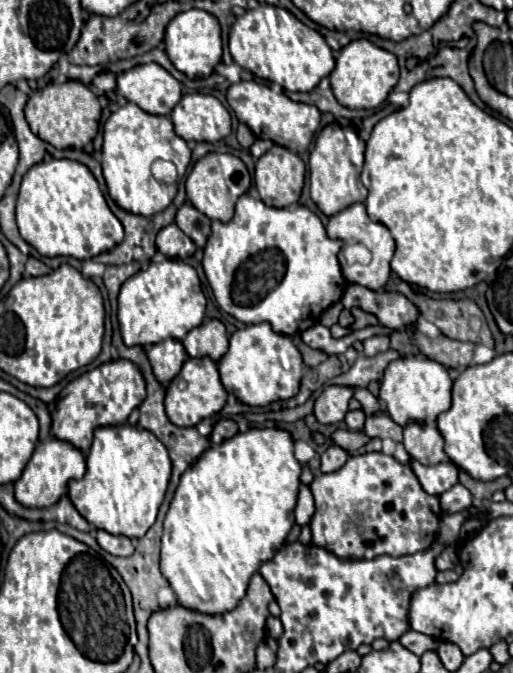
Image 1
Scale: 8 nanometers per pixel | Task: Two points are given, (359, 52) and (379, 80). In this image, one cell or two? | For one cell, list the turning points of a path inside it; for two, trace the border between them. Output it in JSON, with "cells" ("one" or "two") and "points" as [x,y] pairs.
{"cells":"one","points":[[364,79],[373,81]]}

